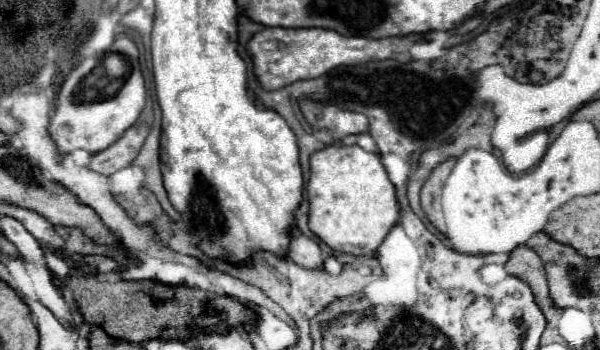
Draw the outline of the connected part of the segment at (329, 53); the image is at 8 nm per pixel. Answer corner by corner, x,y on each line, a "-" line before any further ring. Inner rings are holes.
265,27
249,37
247,53
253,61
253,73
259,85
265,91
275,91
299,79
321,77
339,65
363,65
371,59
409,61
411,55
409,55
407,45
419,37
421,35
389,37
389,39
361,39
361,37
343,37
337,31
325,31
325,29

